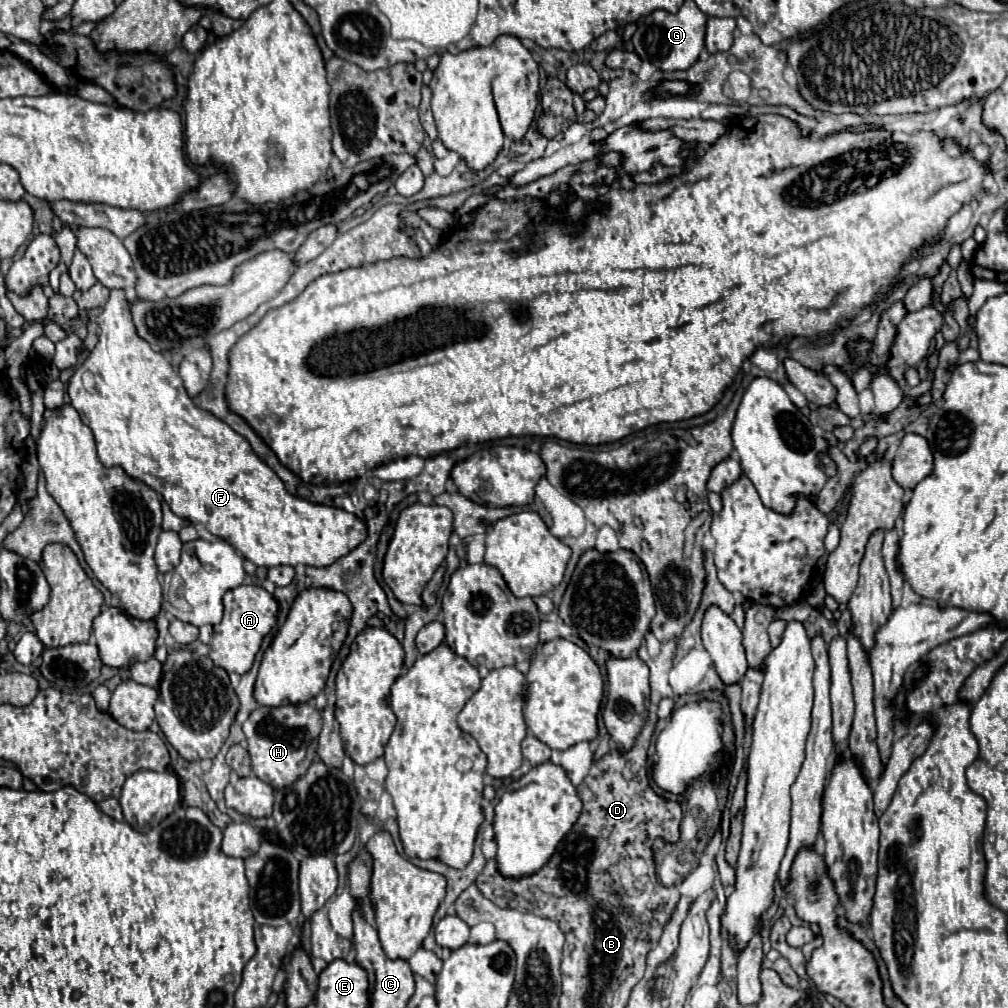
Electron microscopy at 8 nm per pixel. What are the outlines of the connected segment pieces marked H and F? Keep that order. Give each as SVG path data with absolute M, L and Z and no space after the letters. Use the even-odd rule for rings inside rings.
M288 704L288 706L258 706L248 720L244 722L242 730L248 740L248 752L252 758L254 774L270 784L272 788L282 788L294 782L314 758L308 758L308 746L318 740L322 728L322 716L310 704Z
M112 290L110 292L110 300L106 302L104 306L104 312L96 318L96 322L100 324L100 342L96 344L96 348L90 352L90 356L84 360L82 366L76 368L76 374L70 378L70 384L68 384L68 394L70 394L70 400L72 400L72 406L78 410L82 422L86 426L92 428L92 434L96 438L96 448L98 448L98 458L100 462L110 468L110 466L120 466L124 468L124 472L136 480L142 480L144 484L148 484L152 490L156 490L164 500L166 504L170 506L170 510L192 522L194 526L196 524L202 524L210 534L214 536L220 536L224 540L228 540L242 556L246 556L250 562L254 562L256 566L266 566L266 568L272 568L272 566L280 566L280 564L288 564L288 566L296 566L296 564L306 564L306 566L326 566L326 564L332 564L334 560L338 560L338 556L344 556L346 552L354 550L364 538L366 538L366 526L362 524L362 520L358 520L354 514L348 514L346 510L340 510L340 508L334 508L334 506L324 506L324 504L312 504L308 500L302 500L298 496L292 496L284 482L276 476L276 472L266 466L256 454L254 450L250 448L250 442L240 436L238 432L234 432L224 420L220 420L218 416L214 416L212 412L208 410L202 410L196 406L196 402L190 398L190 394L186 392L184 384L182 384L182 378L178 376L178 372L172 370L170 362L164 360L162 354L154 352L150 348L150 344L146 344L146 340L138 338L138 334L134 332L134 322L130 320L130 310L128 310L128 300L126 300L126 294L122 290Z

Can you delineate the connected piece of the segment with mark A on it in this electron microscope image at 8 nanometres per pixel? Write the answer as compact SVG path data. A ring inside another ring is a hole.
M242 584L238 588L228 590L224 594L224 618L220 624L214 626L214 634L208 642L210 660L216 666L222 666L226 672L246 674L254 664L262 638L276 624L276 612L278 612L278 602L262 586Z

